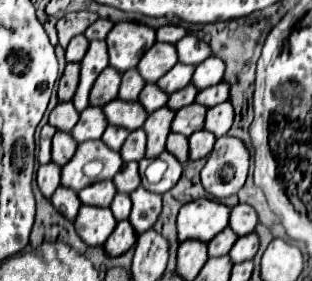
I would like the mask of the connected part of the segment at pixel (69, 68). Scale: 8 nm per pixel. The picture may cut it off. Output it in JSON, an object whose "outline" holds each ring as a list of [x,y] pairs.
{"outline":[[[67,64],[59,80],[59,90],[57,90],[59,102],[71,102],[77,90],[77,84],[79,84],[79,64]]]}

